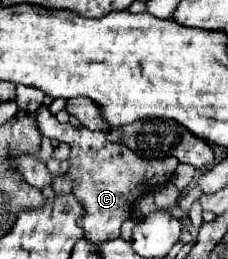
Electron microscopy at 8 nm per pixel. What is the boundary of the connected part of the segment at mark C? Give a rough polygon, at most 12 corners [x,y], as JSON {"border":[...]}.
{"border":[[61,125],[43,137],[71,147],[67,175],[91,243],[117,239],[141,195],[169,183],[173,157],[147,161],[101,131]]}

